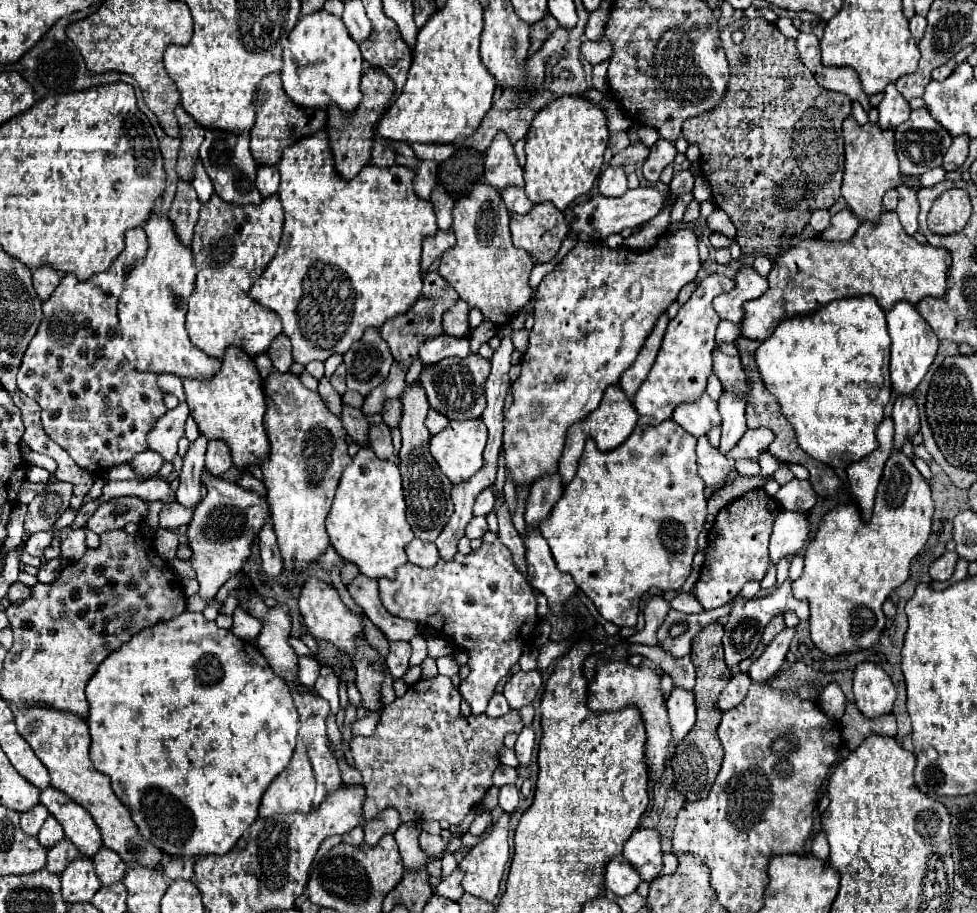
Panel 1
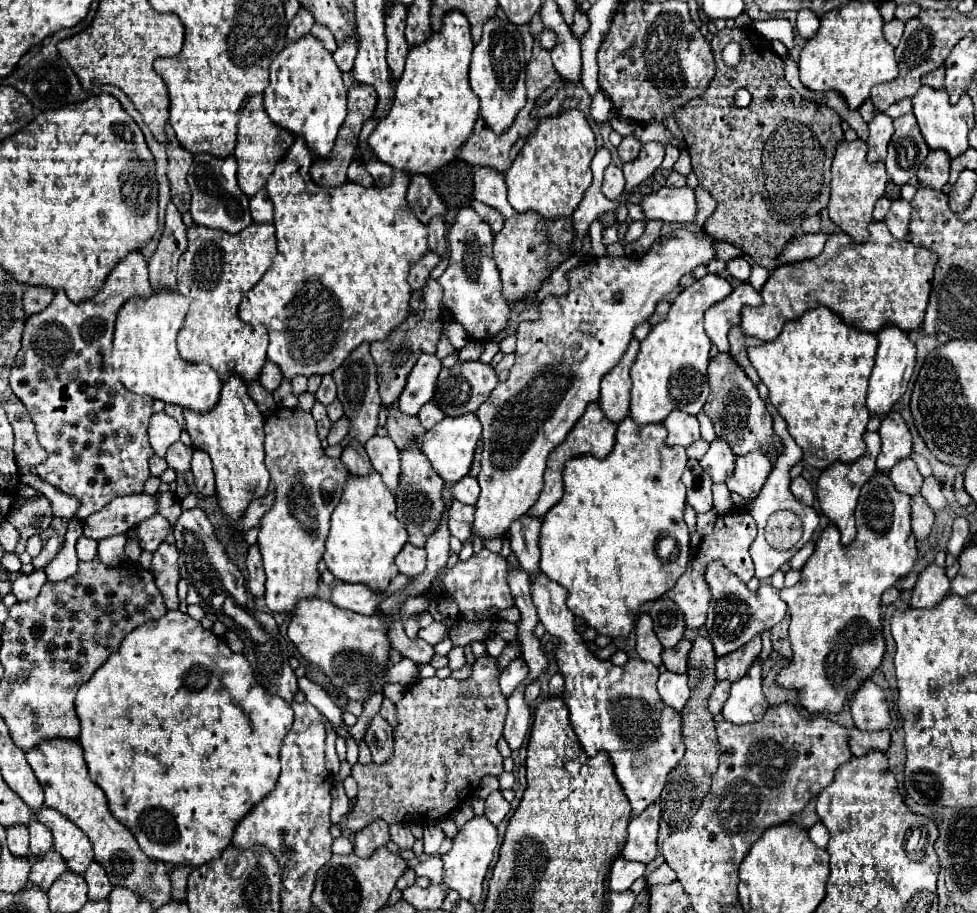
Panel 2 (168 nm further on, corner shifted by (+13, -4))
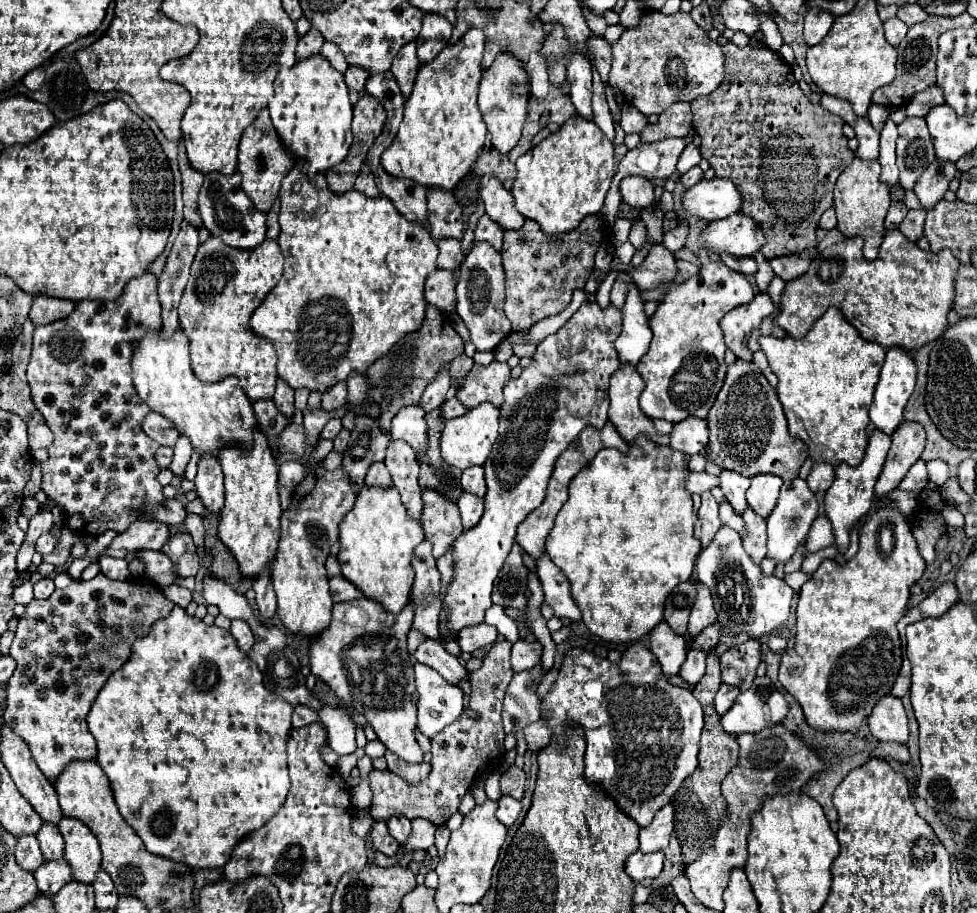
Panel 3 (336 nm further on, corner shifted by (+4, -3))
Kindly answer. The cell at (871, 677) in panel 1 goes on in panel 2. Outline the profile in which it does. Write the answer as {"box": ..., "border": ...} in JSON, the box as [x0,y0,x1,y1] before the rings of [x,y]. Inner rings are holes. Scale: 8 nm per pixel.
{"box":[851,681,891,731],"border":[[[867,681],[851,699],[851,715],[855,727],[861,731],[887,729],[891,723],[891,715],[883,689],[873,681]]]}

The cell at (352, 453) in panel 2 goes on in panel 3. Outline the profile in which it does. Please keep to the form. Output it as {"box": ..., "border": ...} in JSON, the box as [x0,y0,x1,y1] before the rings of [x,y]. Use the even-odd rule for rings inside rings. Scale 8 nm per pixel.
{"box":[366,462,392,486],"border":[[[374,462],[370,468],[368,468],[368,474],[366,474],[366,486],[390,486],[392,480],[390,480],[390,474],[384,466],[384,462]]]}

